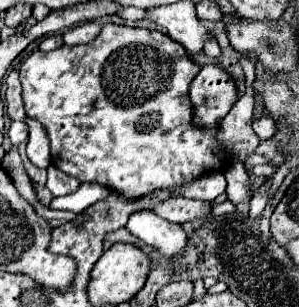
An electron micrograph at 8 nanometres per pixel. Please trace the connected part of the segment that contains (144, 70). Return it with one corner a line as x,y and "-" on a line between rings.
108,22
90,44
30,54
20,66
20,82
26,114
44,124
56,168
80,182
102,184
124,198
140,198
156,190
192,184
204,174
218,172
230,164
216,138
218,128
204,128
194,122
188,90
198,70
184,46
170,36
158,30
126,28

